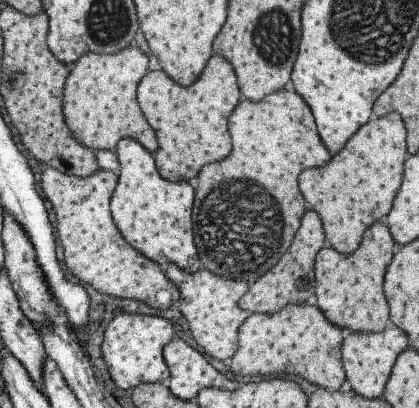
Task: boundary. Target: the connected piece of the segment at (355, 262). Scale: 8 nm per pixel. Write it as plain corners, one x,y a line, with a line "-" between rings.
375,222
371,224
369,230
365,230
359,248
349,256
337,254
331,248
319,250
315,256
315,304
319,310
323,310
325,318
329,318
329,322
349,332
351,330
383,330
387,322
387,304
383,298
381,282
383,282
385,268
391,262
391,256
393,256
393,240
387,228
381,226
381,222

